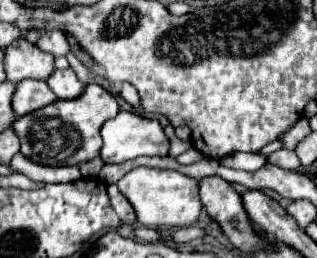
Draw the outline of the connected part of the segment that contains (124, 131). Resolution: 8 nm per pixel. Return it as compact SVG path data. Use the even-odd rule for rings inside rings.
M121 110L115 118L103 124L101 136L103 136L103 148L101 148L103 162L125 162L137 156L167 156L169 152L169 140L163 134L163 126L159 124L159 120L143 118L125 110Z

